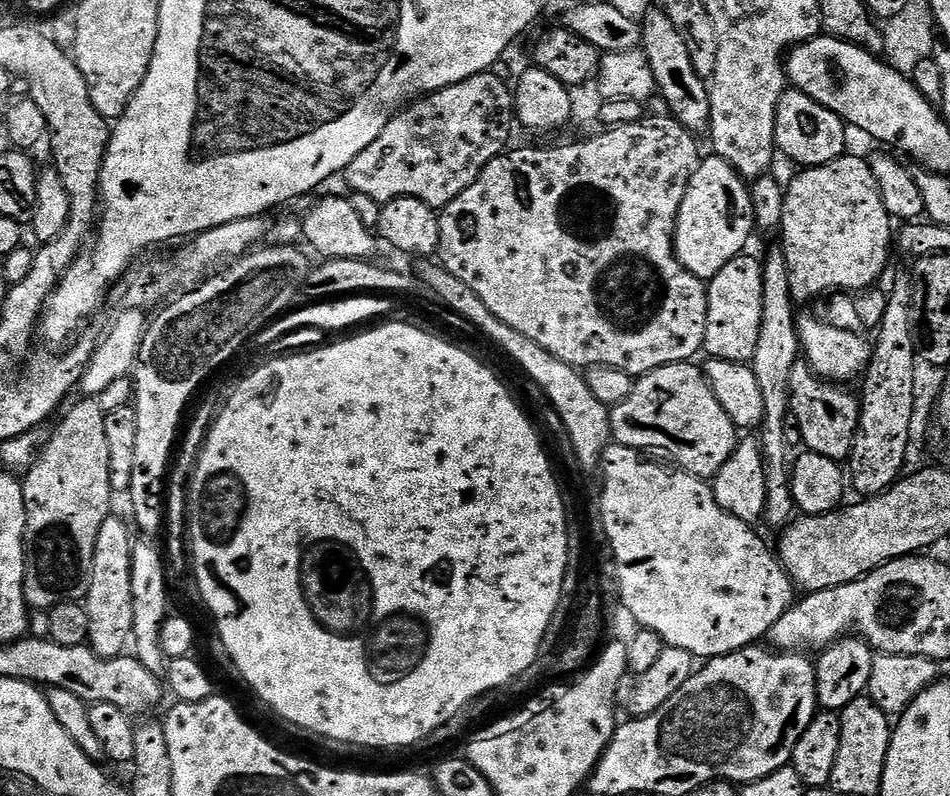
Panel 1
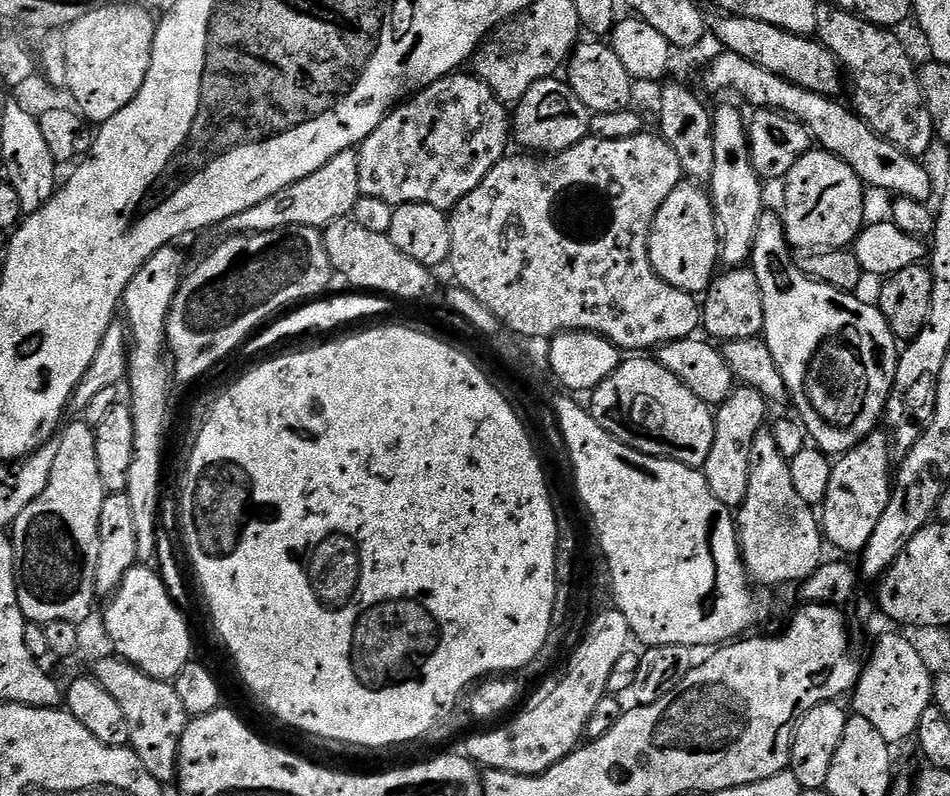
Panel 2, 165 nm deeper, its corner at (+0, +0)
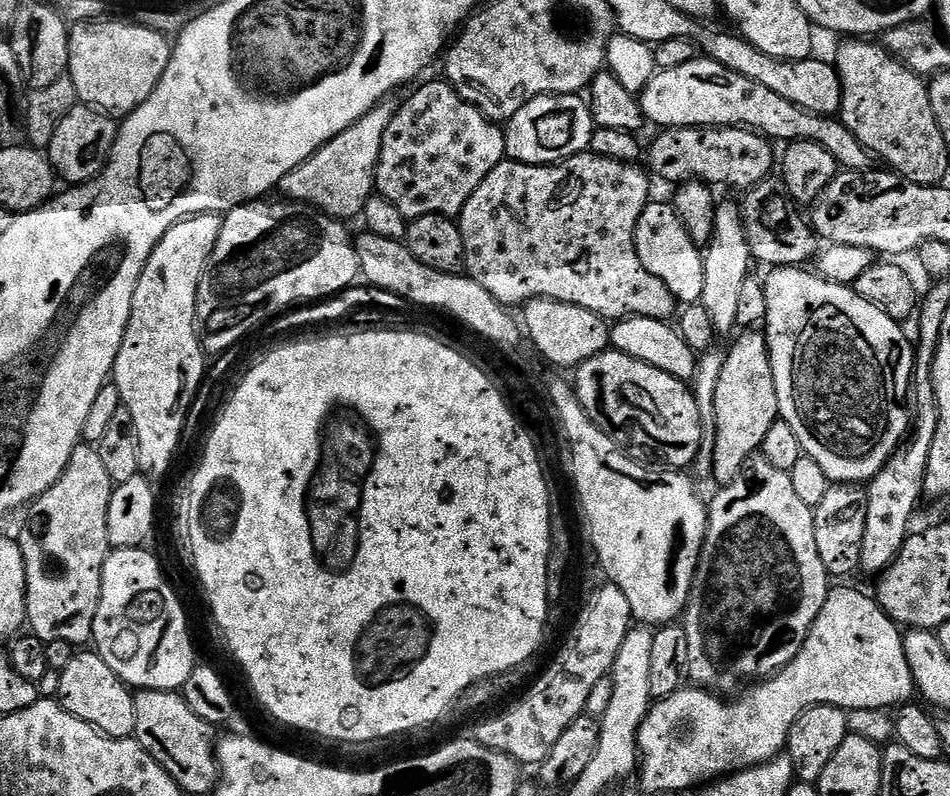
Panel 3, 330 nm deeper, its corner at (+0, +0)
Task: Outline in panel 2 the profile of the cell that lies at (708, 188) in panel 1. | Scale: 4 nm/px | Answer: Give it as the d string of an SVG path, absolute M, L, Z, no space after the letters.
M681 182L672 191L670 198L666 198L666 202L662 202L652 223L648 239L648 257L654 270L670 286L693 294L703 294L708 291L720 264L720 229L716 226L716 211L712 209L711 195L705 189L703 192L700 188L703 187L696 182Z

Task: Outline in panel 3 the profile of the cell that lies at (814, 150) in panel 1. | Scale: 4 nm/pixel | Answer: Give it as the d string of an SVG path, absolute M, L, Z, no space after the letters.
M666 128L655 133L652 145L646 148L646 164L657 181L669 180L672 186L679 186L695 178L709 186L725 184L728 188L747 190L773 175L772 167L777 167L778 156L772 153L773 141L751 128Z

